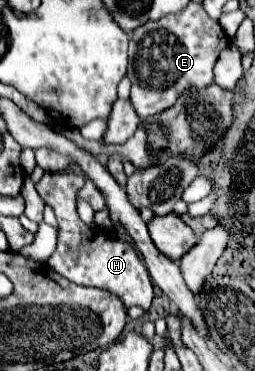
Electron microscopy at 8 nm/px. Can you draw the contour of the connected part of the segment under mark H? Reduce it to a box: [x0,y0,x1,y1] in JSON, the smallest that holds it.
[36,172,154,310]

